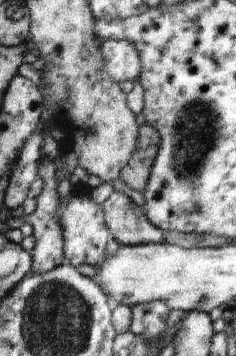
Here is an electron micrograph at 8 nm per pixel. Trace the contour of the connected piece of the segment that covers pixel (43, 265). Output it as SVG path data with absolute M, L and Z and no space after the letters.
M43 161L41 171L39 171L39 178L45 181L44 190L37 198L37 209L33 214L29 215L27 221L32 224L34 228L34 237L36 239L36 246L33 252L33 273L49 273L65 263L65 231L59 219L59 207L61 207L61 195L59 194L59 183L57 183L58 173L57 167L53 161Z

